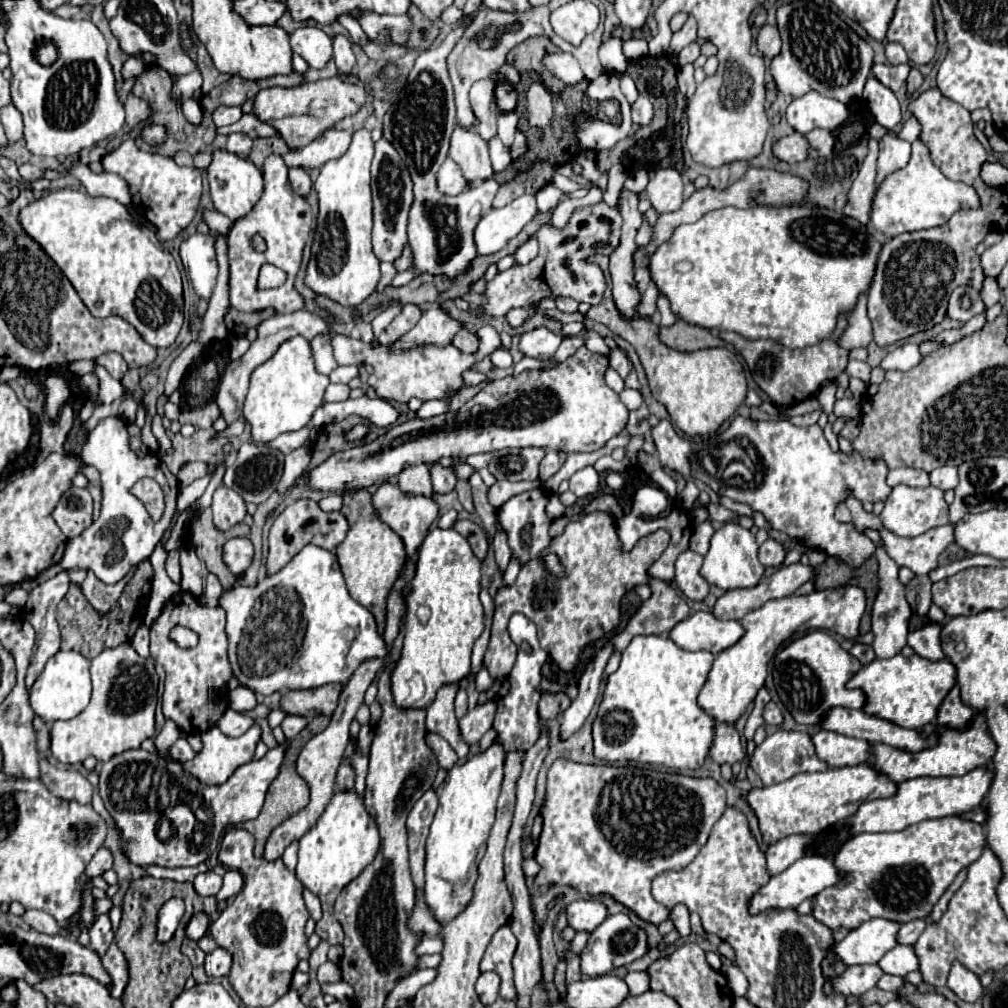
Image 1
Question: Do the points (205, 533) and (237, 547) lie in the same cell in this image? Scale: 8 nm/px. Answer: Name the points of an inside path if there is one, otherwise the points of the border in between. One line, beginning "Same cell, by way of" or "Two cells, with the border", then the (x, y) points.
Two cells, with the border (238, 577), (225, 564), (223, 548), (231, 538), (241, 537), (250, 539)

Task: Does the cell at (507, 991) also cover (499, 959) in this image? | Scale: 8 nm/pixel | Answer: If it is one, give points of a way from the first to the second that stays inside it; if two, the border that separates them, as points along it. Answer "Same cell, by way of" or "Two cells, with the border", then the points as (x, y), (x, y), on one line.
Same cell, by way of (507, 959)

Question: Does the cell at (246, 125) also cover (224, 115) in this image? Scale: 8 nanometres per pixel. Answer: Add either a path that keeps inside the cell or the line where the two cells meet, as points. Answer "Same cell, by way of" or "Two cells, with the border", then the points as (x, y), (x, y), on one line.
Two cells, with the border (217, 128), (222, 128), (223, 126), (230, 126), (231, 124), (235, 124), (235, 122), (238, 122), (243, 117), (244, 114)

